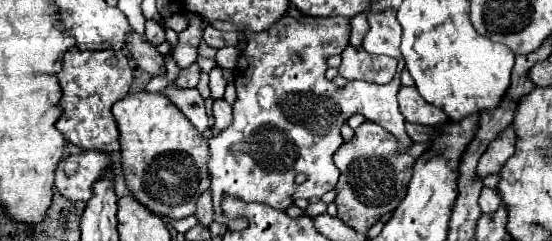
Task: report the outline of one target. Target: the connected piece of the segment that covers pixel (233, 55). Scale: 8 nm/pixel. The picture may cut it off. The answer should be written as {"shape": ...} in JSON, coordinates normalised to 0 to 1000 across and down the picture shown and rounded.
{"shape":[[[409,191],[393,212],[389,245],[397,278],[424,290],[435,224],[437,212],[431,199]]]}

